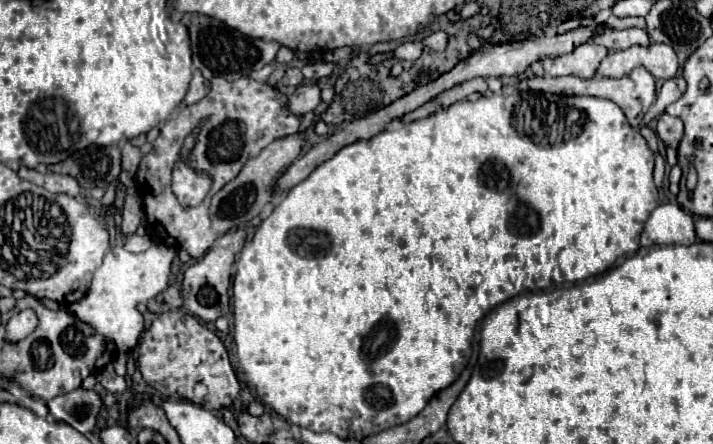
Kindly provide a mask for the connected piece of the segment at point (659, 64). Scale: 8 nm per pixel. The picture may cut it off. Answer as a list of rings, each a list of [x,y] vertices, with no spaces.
[[[652,43],[650,47],[634,45],[624,51],[612,51],[602,59],[598,67],[598,75],[602,77],[624,77],[636,67],[648,69],[656,79],[672,79],[678,73],[678,57],[676,51],[668,45]]]

